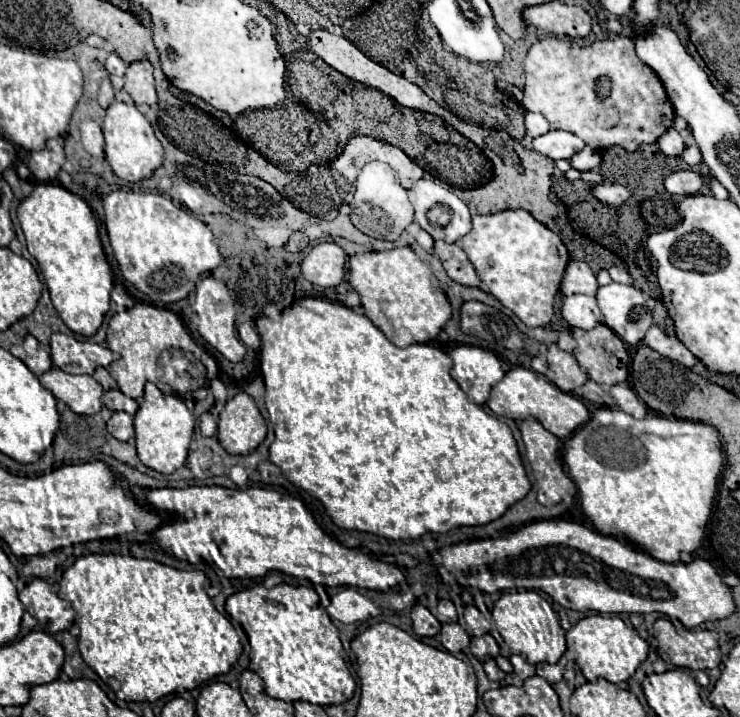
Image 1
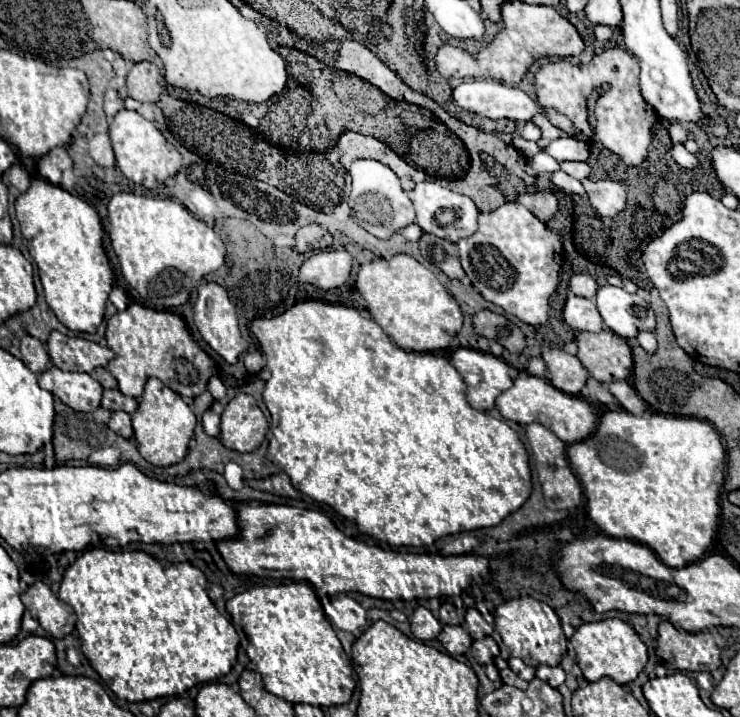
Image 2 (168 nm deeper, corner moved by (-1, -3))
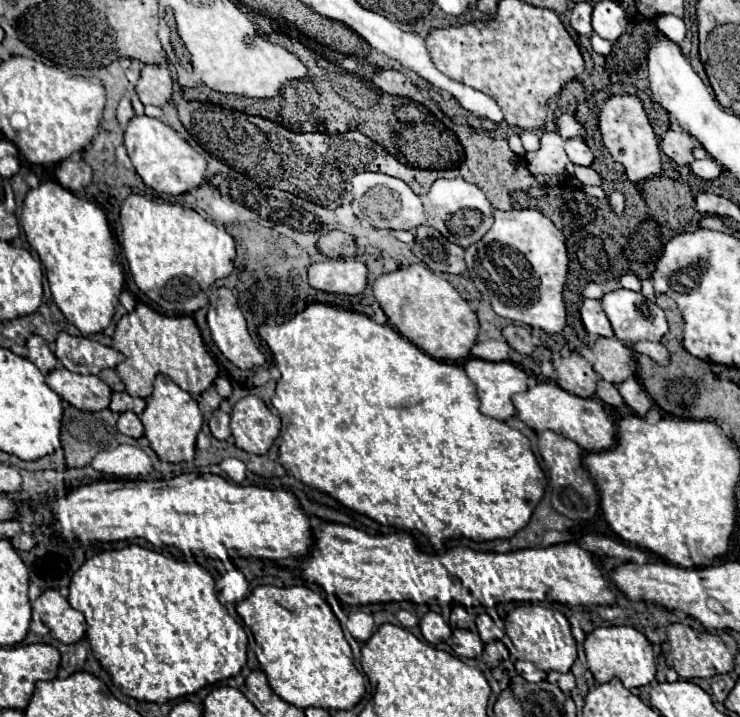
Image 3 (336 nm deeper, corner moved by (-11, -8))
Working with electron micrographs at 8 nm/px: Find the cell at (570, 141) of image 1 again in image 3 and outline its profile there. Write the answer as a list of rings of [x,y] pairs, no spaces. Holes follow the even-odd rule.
[[[566,140],[566,154],[572,164],[580,166],[590,166],[594,160],[592,150],[582,140]]]

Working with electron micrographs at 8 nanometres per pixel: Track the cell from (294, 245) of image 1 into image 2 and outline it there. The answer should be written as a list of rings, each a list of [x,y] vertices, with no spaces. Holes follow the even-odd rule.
[[[306,225],[296,233],[296,251],[298,253],[310,253],[310,251],[322,251],[332,245],[332,235],[320,227],[320,225]]]

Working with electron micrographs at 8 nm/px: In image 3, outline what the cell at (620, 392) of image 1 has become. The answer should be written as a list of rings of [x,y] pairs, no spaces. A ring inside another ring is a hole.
[[[636,378],[622,382],[620,388],[618,388],[618,392],[620,392],[620,396],[624,398],[624,402],[626,402],[638,416],[642,416],[642,418],[644,418],[644,416],[648,414],[648,410],[652,408],[652,398],[644,392],[642,384],[640,384]]]

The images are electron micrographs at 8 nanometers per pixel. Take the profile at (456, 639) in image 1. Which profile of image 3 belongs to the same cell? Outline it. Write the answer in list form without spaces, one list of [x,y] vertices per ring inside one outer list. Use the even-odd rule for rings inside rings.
[[[454,630],[448,638],[448,646],[460,656],[460,658],[478,658],[484,650],[484,644],[476,632],[470,630]]]

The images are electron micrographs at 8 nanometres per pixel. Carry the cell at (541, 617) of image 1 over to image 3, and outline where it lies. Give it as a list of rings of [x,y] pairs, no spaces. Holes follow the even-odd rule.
[[[520,603],[508,614],[504,623],[505,636],[508,634],[510,638],[510,645],[505,646],[509,646],[512,661],[532,662],[538,670],[544,672],[570,672],[570,666],[577,658],[577,643],[572,636],[569,621],[560,611],[540,604]]]

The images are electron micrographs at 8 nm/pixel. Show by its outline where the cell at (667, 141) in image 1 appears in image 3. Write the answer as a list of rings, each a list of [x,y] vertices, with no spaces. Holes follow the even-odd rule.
[[[712,158],[694,160],[694,162],[690,164],[690,168],[692,168],[692,172],[694,172],[698,178],[702,178],[702,180],[712,180],[712,178],[718,178],[718,176],[720,176],[720,172],[722,172],[720,164],[716,164]]]

